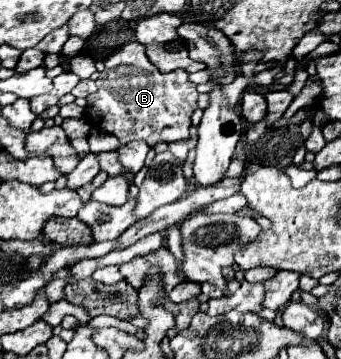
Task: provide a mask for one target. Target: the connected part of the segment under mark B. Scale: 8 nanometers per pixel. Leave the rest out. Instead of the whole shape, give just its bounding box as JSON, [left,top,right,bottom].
[86,41,198,147]

